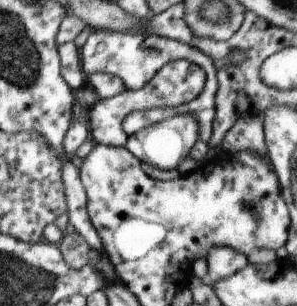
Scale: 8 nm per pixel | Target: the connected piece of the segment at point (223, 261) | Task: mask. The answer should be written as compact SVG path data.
M213 247L207 251L205 259L207 259L209 285L237 273L239 269L243 269L249 263L247 255L231 249L231 247Z

